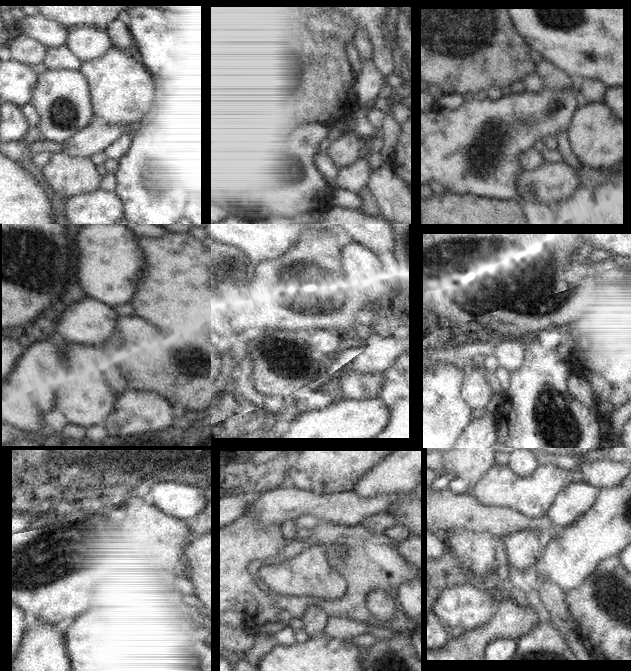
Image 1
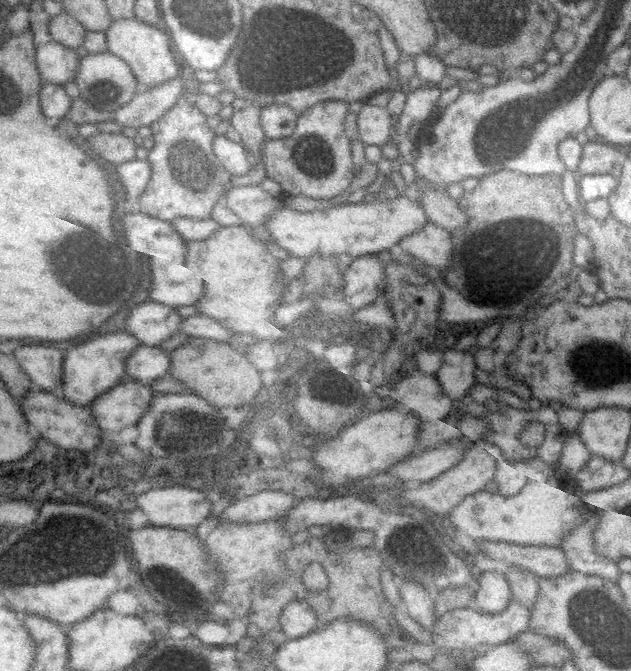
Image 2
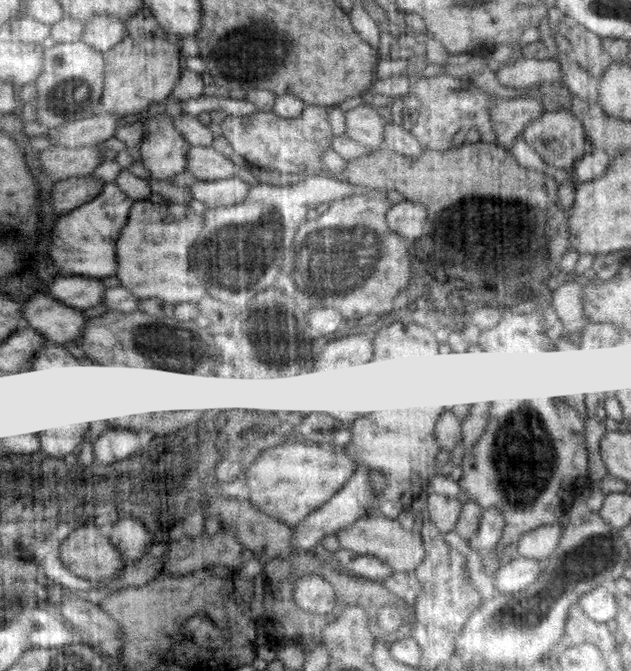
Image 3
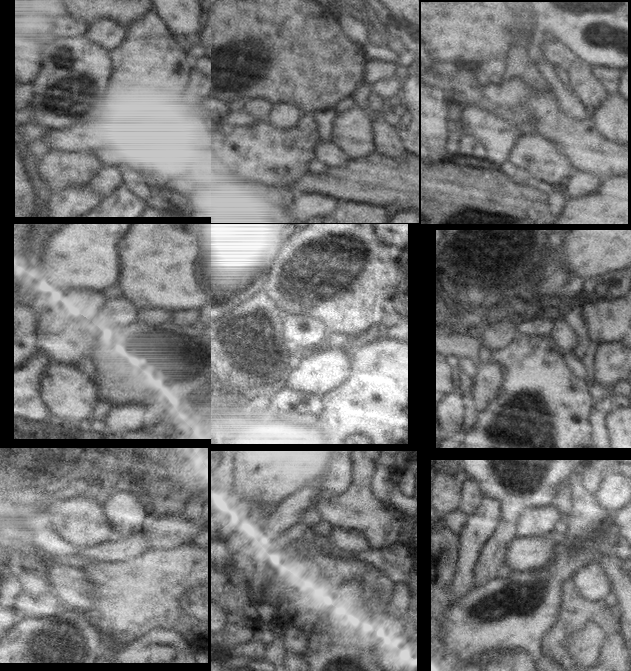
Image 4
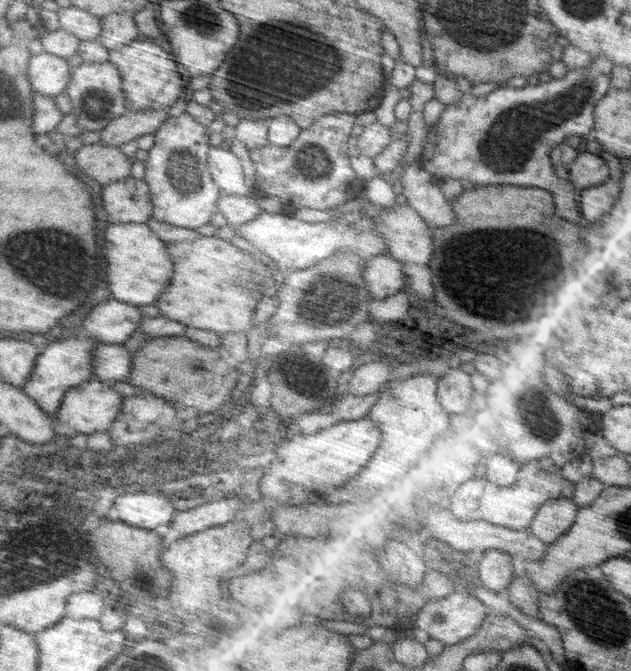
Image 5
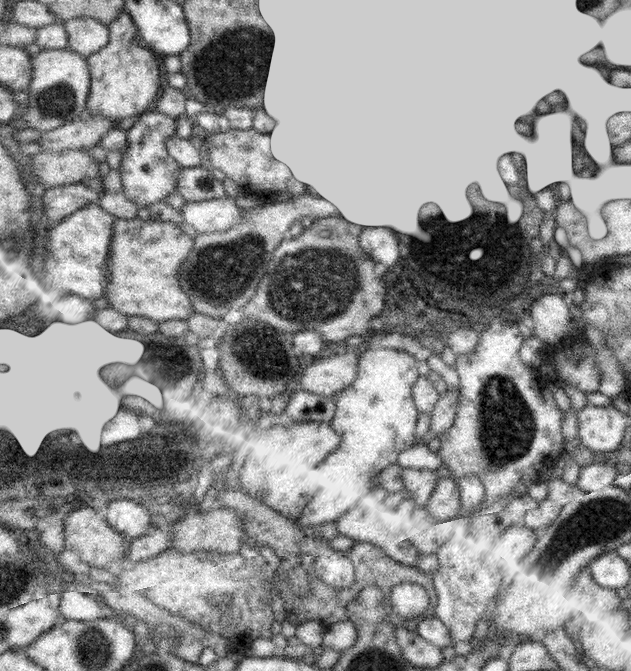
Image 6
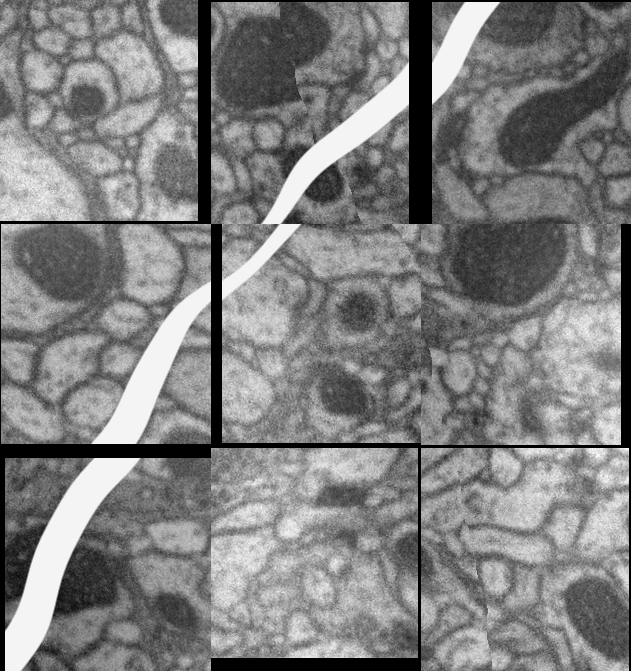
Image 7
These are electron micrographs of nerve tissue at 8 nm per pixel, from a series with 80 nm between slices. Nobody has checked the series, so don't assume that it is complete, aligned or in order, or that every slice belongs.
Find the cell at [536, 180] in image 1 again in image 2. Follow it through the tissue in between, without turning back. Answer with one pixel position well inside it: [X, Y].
[595, 158]

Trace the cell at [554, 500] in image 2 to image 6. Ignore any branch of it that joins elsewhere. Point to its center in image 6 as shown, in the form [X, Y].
[444, 504]

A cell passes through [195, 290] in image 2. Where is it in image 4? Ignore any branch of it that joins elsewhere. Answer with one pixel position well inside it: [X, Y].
[84, 254]

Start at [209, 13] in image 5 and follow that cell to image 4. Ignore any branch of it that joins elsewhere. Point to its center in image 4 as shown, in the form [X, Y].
[175, 4]

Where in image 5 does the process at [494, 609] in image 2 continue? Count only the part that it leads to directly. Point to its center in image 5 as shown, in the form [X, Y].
[494, 571]

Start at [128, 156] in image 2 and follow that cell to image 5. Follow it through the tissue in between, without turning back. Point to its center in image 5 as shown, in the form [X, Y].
[107, 164]

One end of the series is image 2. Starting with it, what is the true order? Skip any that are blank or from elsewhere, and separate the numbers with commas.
2, 7, 5, 1, 6, 3, 4

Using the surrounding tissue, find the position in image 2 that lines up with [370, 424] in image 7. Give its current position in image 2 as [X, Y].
[354, 412]

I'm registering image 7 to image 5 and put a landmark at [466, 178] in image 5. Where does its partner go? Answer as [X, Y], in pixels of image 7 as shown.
[489, 168]

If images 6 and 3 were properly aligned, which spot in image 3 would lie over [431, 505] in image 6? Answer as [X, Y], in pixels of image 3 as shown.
[456, 532]

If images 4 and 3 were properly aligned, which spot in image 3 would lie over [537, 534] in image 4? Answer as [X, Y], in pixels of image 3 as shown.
[536, 553]

